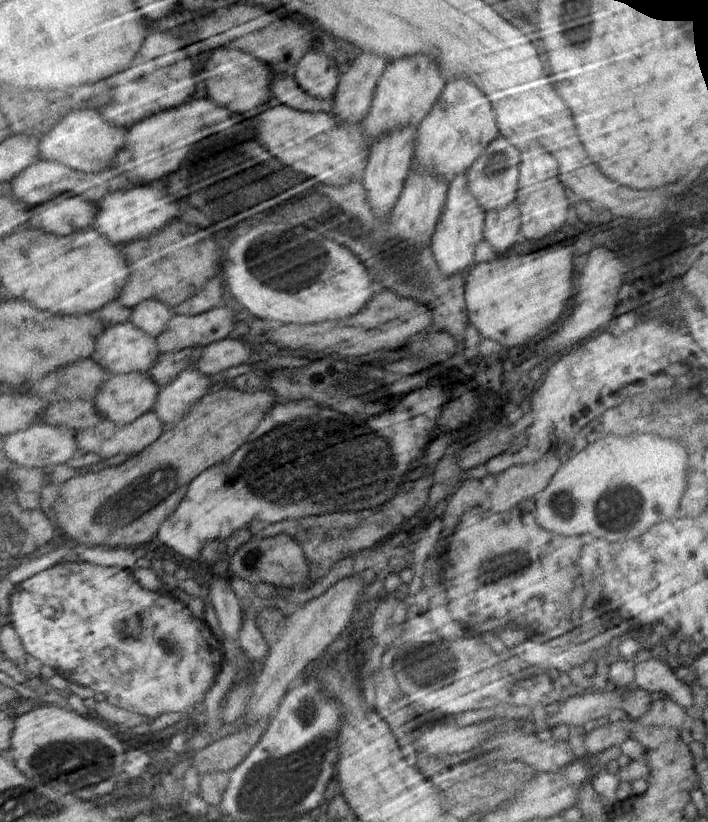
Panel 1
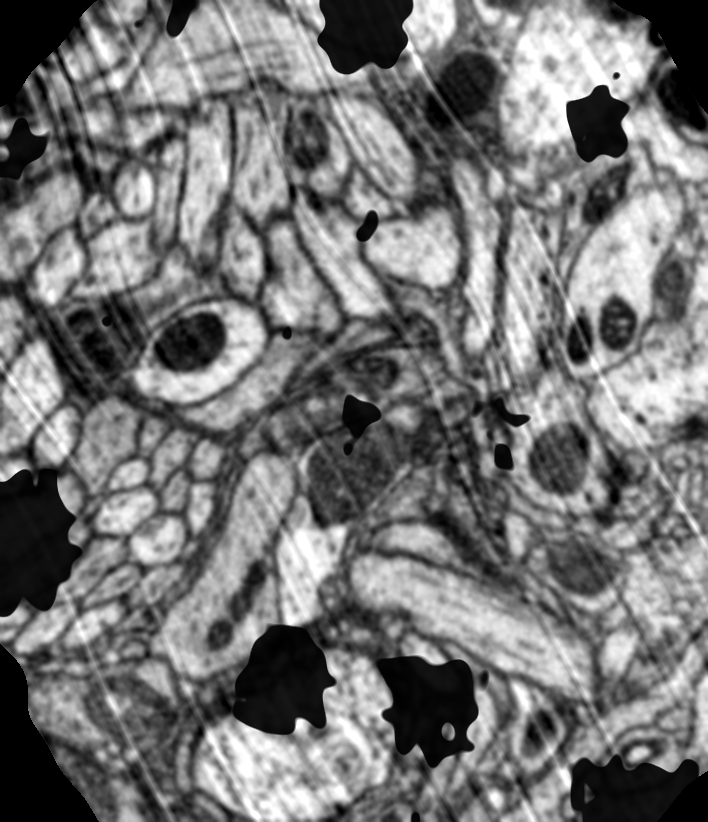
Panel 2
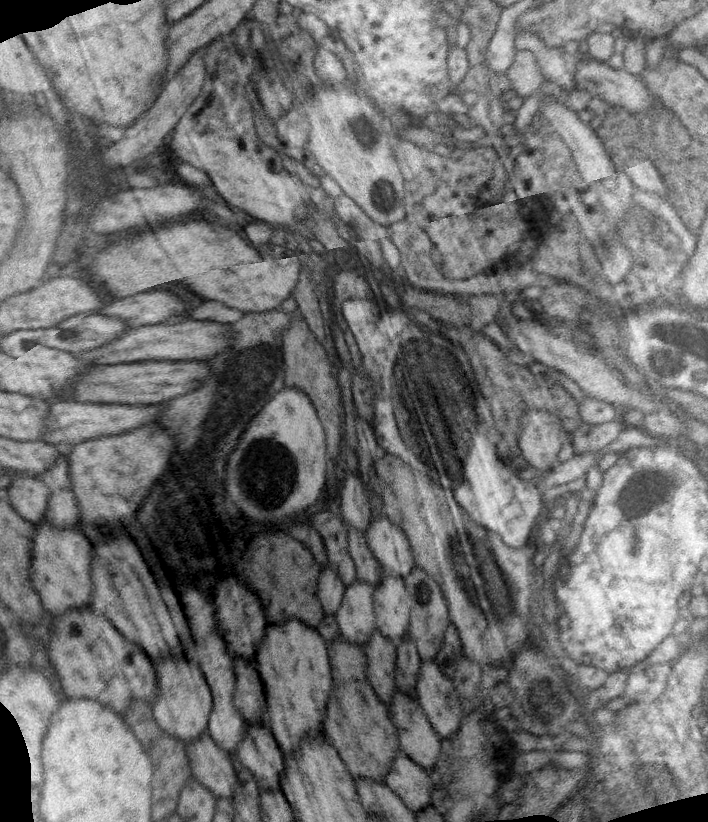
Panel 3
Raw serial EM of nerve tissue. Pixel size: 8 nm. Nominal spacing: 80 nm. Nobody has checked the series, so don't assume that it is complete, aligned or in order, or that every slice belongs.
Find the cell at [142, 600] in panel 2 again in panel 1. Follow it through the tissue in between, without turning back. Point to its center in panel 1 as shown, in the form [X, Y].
[133, 439]

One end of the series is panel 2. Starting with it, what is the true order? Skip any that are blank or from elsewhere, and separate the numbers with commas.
2, 1, 3

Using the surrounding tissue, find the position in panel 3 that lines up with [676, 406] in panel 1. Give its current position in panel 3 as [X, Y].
[259, 94]

